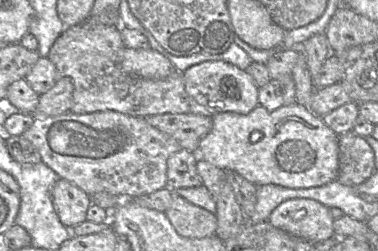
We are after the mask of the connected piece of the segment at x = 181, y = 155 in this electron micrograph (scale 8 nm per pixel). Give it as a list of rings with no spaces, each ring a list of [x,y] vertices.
[[[180,148],[167,160],[167,187],[190,188],[201,186],[202,180],[196,169],[198,155],[194,152]]]

